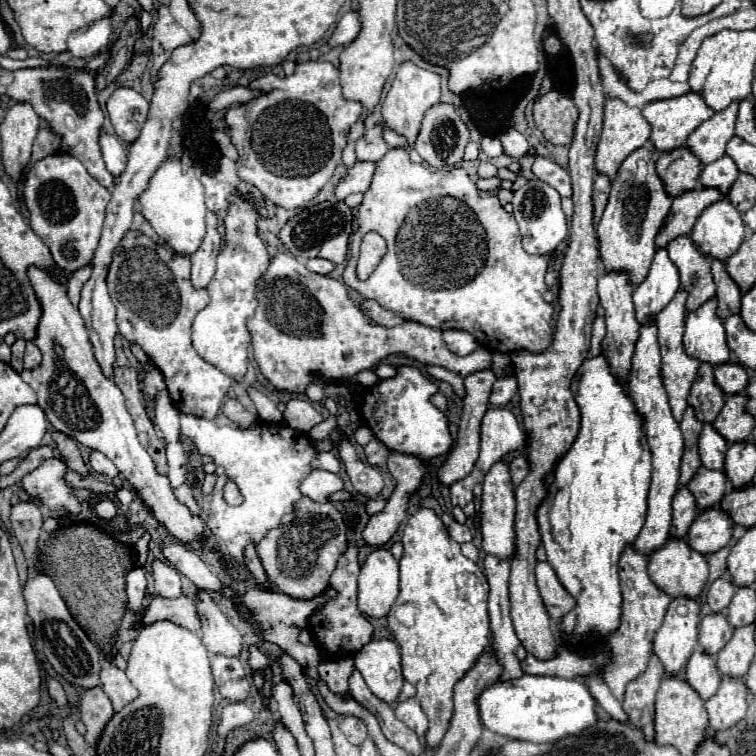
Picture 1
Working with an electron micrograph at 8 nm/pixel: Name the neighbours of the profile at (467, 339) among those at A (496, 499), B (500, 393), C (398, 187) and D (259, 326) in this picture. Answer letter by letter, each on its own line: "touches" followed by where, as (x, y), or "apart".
A: apart
B: apart
C: touches (465, 331)
D: touches (454, 352)

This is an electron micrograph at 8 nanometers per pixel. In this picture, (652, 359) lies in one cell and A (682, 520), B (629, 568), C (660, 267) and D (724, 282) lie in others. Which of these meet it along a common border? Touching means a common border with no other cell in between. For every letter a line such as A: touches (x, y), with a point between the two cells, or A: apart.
A: touches (671, 513)
B: touches (638, 551)
C: touches (648, 321)
D: apart

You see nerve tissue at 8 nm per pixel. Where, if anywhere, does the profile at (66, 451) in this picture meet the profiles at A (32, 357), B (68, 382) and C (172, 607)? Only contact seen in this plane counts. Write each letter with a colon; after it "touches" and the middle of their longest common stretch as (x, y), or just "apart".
A: apart
B: touches (63, 432)
C: apart

